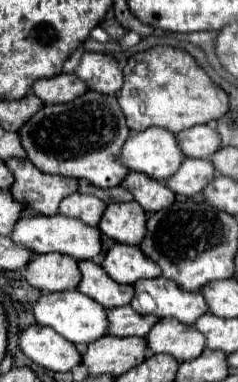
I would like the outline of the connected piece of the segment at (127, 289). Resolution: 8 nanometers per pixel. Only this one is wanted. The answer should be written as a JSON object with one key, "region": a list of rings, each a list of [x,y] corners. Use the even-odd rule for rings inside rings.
{"region":[[[80,261],[80,271],[82,271],[82,281],[78,285],[78,291],[86,293],[94,301],[98,301],[102,307],[114,309],[120,305],[128,305],[132,301],[134,287],[116,283],[94,261]]]}

